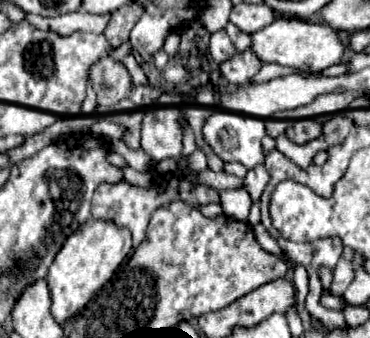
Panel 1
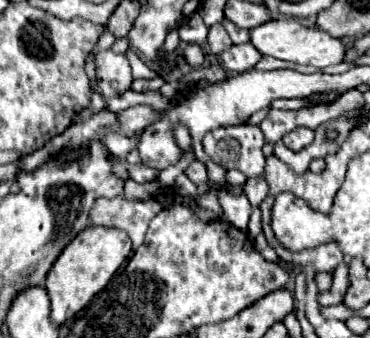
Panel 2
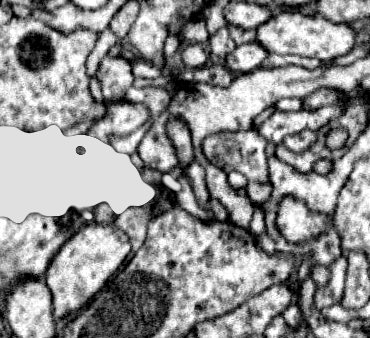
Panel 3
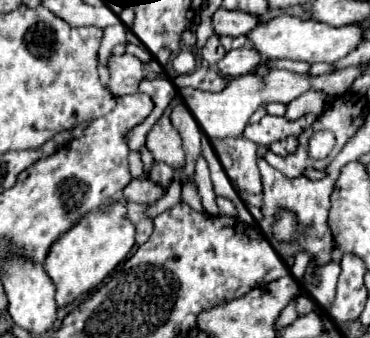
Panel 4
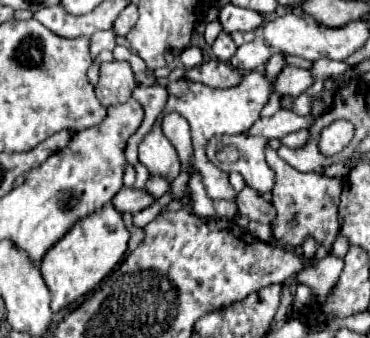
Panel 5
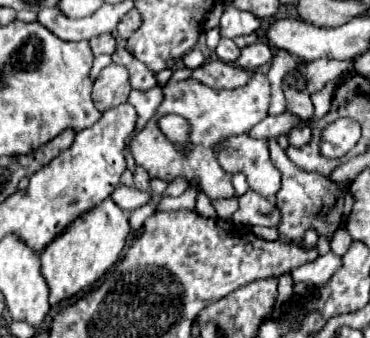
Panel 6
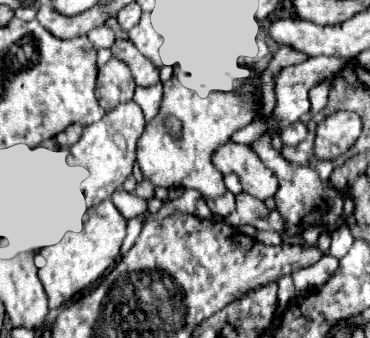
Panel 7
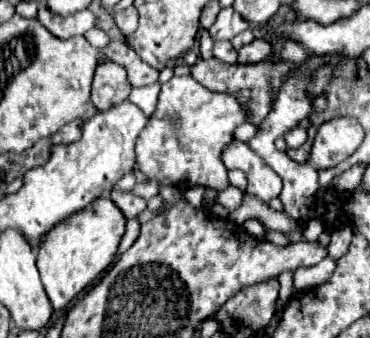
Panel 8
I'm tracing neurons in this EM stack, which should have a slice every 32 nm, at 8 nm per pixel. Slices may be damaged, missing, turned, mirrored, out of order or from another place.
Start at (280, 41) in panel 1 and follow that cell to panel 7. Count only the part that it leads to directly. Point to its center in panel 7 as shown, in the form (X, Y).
(347, 39)

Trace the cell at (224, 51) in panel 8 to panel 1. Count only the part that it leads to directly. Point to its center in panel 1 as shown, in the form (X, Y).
(220, 47)

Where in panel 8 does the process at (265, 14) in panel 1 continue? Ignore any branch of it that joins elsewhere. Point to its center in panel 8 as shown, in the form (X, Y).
(230, 23)

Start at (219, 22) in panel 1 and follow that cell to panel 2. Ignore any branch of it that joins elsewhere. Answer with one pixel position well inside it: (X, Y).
(213, 6)

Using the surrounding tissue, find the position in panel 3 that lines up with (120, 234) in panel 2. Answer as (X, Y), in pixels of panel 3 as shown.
(120, 237)

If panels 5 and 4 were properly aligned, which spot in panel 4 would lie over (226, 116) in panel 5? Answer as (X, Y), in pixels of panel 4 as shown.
(216, 120)

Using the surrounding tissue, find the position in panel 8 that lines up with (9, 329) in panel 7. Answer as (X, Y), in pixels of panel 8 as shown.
(15, 337)

